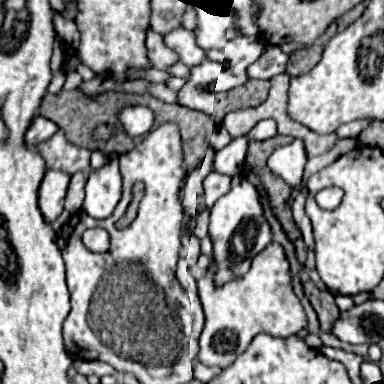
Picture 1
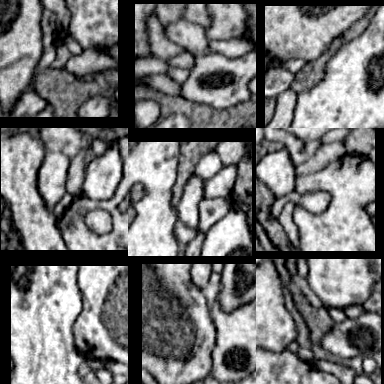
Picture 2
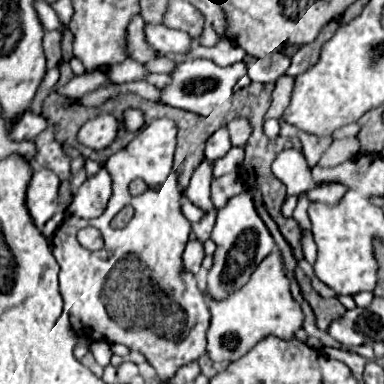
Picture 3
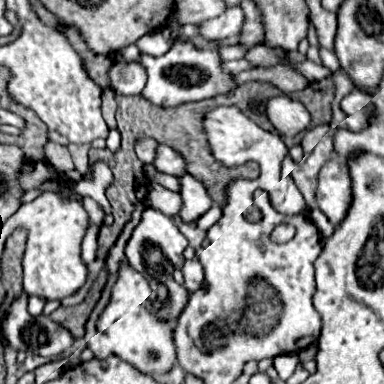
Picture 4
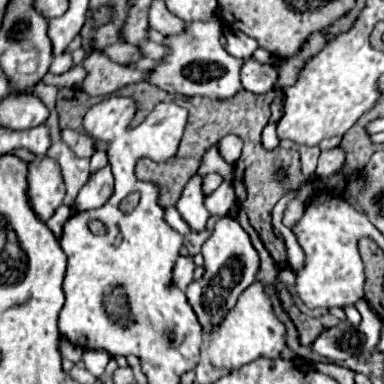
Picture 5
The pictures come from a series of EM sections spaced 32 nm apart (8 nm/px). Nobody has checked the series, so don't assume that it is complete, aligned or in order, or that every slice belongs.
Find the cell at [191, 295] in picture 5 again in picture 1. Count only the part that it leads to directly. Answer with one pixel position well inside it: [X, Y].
[238, 229]

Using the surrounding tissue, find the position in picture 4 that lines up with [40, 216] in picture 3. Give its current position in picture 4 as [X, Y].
[332, 211]

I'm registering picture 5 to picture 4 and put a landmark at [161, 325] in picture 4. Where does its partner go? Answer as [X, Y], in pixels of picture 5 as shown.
[216, 325]

